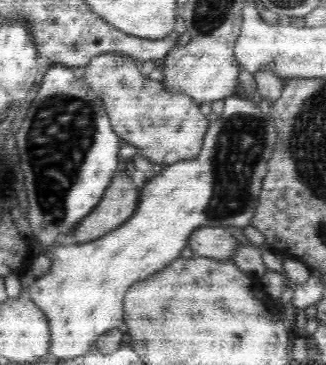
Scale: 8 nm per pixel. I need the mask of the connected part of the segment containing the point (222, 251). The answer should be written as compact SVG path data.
M204 226L192 232L187 246L192 249L194 256L205 256L223 261L234 258L238 242L228 228Z

